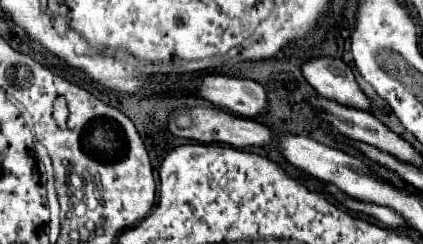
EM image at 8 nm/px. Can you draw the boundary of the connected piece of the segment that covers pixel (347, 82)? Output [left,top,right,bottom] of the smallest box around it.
[300,56,370,110]

